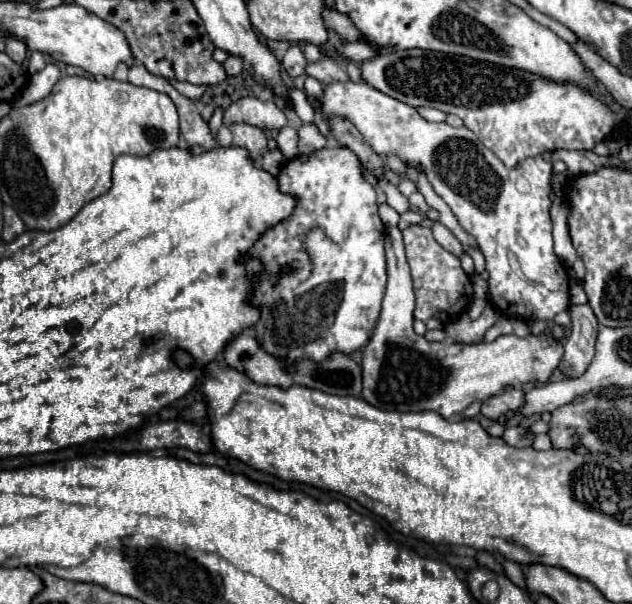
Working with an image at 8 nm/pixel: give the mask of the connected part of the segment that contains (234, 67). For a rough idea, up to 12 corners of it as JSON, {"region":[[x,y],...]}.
{"region":[[229,55],[223,63],[227,75],[239,75],[245,59]]}

